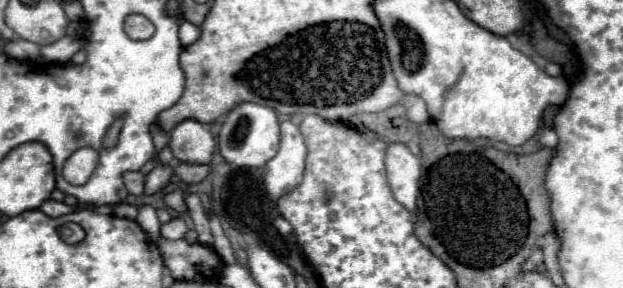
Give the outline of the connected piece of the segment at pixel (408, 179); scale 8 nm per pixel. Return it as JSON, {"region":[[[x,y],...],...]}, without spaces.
{"region":[[[390,143],[386,151],[386,171],[394,199],[410,213],[416,213],[420,159],[406,145]]]}

